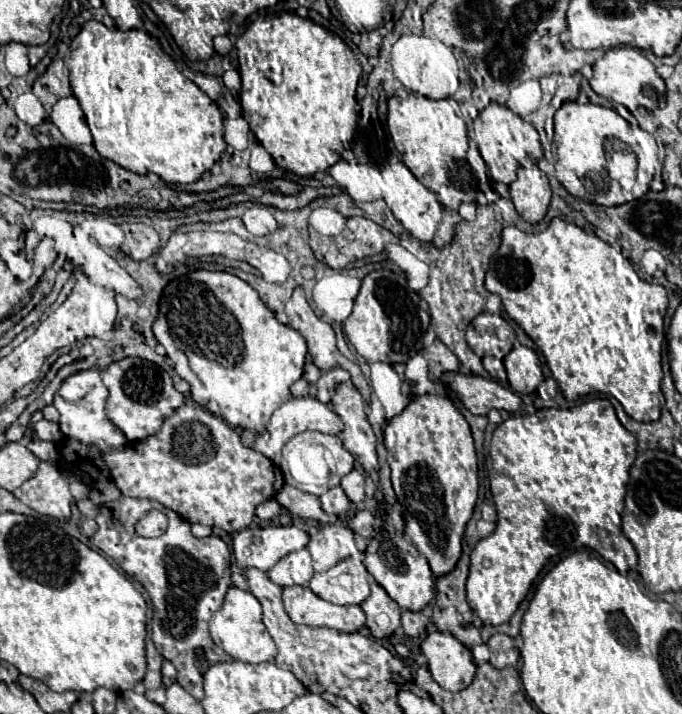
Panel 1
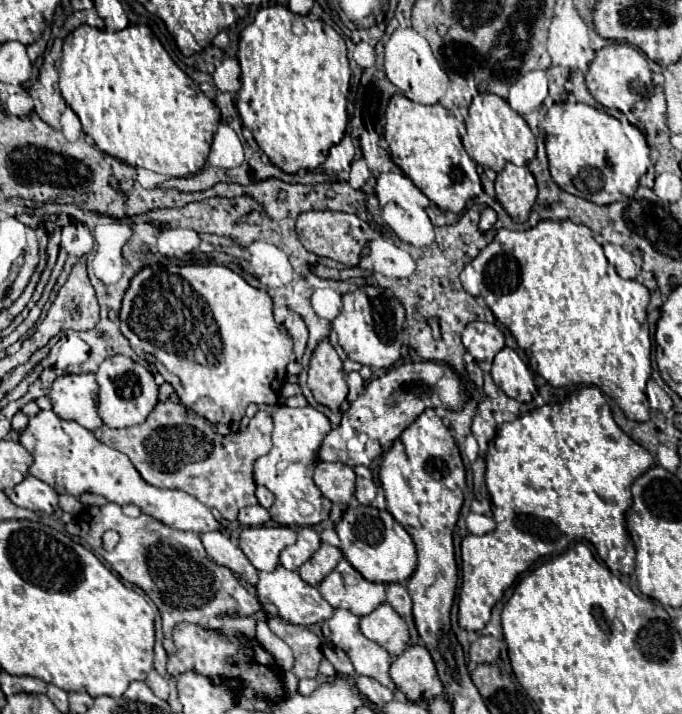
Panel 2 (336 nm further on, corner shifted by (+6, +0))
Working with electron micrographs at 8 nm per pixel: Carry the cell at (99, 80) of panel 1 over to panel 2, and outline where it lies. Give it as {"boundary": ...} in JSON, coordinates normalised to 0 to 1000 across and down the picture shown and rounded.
{"boundary":[[[196,34],[176,45],[114,36],[94,56],[87,123],[100,148],[114,160],[120,182],[152,216],[173,221],[182,230],[255,249],[279,246],[299,235],[311,190],[323,174],[323,154],[296,132],[290,118],[258,92],[217,36]]]}

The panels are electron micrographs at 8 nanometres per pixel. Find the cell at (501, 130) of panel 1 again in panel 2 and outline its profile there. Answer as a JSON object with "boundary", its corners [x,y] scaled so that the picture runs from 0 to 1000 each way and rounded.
{"boundary":[[[710,129],[695,134],[683,165],[683,179],[692,224],[698,224],[710,235],[736,241],[745,227],[757,232],[771,232],[786,218],[786,190],[768,171],[768,165],[760,157],[754,157],[739,137],[727,132]]]}

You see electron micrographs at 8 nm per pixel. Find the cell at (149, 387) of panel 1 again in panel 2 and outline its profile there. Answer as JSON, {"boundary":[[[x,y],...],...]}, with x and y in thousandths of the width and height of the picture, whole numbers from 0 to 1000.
{"boundary":[[[188,499],[155,501],[141,521],[141,535],[147,541],[144,583],[161,599],[188,599],[208,594],[232,566],[232,538],[226,535],[223,521]]]}

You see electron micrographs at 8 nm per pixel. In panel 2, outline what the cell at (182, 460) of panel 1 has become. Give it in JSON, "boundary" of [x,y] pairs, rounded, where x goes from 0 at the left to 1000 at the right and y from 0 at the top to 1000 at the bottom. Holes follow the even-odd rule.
{"boundary":[[[246,560],[232,563],[211,594],[179,602],[147,597],[138,611],[155,625],[185,636],[217,678],[229,683],[258,683],[276,689],[299,709],[323,714],[331,728],[343,731],[358,709],[378,706],[370,655],[372,647],[399,627],[396,608],[400,599],[399,583],[390,574],[381,574],[365,590],[361,605],[349,605],[343,611],[323,611],[317,608],[311,591],[287,583],[267,566],[255,566]],[[238,602],[252,602],[252,608],[238,611]]]}

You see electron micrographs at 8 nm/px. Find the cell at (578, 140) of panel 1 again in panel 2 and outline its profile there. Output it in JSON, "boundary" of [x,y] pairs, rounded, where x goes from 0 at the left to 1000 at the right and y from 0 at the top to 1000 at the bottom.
{"boundary":[[[815,143],[801,160],[798,185],[801,186],[801,217],[806,227],[806,244],[809,244],[812,255],[833,272],[850,275],[871,286],[897,286],[906,280],[927,277],[935,263],[938,246],[947,244],[947,238],[953,232],[955,209],[950,207],[947,199],[944,199],[944,210],[927,207],[921,190],[915,188],[909,168],[903,168],[900,162],[880,157],[862,146],[853,146],[853,143]]]}

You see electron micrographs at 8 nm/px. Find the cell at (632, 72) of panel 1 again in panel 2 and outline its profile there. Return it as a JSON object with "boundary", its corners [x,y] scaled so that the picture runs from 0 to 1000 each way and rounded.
{"boundary":[[[900,59],[886,64],[874,73],[874,81],[865,90],[865,98],[859,104],[859,120],[865,132],[889,151],[903,151],[909,157],[924,157],[927,148],[938,140],[950,140],[959,129],[956,118],[956,101],[950,95],[947,81],[927,64]]]}

